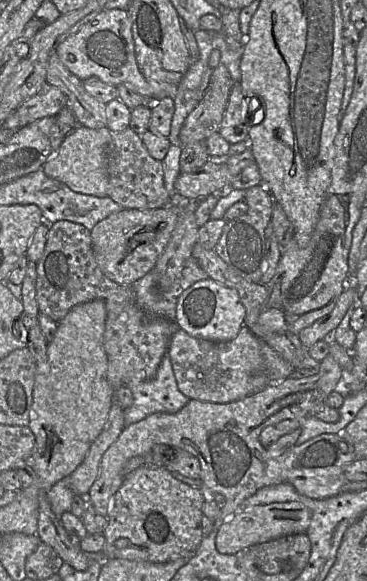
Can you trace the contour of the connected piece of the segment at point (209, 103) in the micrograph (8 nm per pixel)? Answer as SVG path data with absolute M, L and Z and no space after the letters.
M219 64L212 70L202 100L187 116L179 133L182 146L205 141L218 132L234 81L228 69Z

